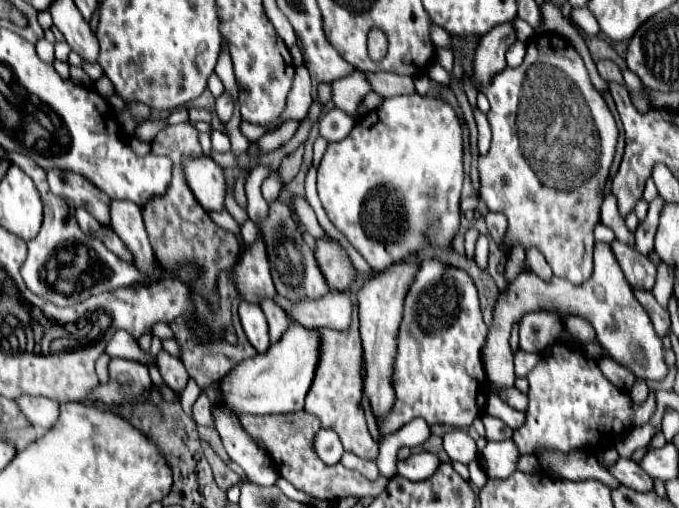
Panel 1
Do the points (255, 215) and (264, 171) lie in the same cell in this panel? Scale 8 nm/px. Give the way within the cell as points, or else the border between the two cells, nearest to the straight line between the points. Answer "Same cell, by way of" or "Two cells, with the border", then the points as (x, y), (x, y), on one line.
Same cell, by way of (253, 189)

